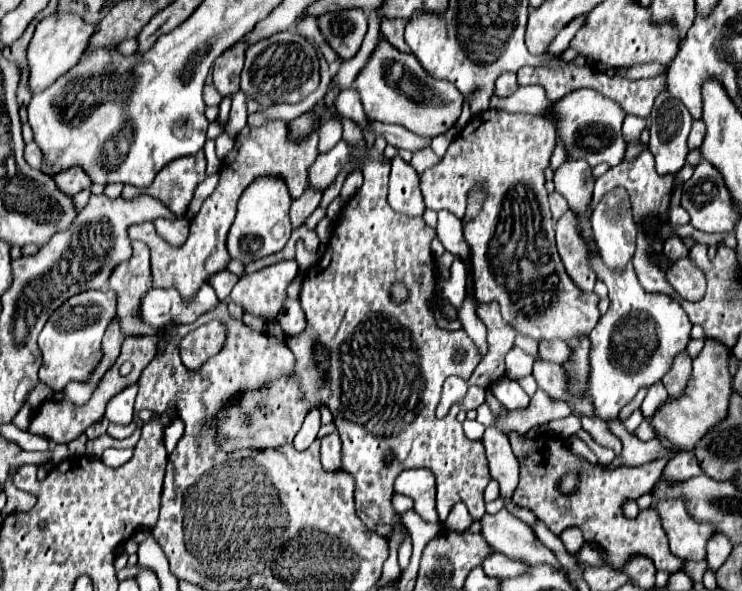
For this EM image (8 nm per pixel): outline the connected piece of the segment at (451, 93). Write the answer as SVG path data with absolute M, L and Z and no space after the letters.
M384 41L374 49L368 65L360 71L356 89L368 119L396 123L428 139L434 139L454 127L464 105L462 95L456 91L456 87L452 87L452 83L430 77L412 53L394 51L394 47Z

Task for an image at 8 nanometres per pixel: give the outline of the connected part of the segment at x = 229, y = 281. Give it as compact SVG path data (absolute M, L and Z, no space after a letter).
M224 269L224 271L220 271L220 273L210 275L210 277L208 277L208 285L214 287L218 299L224 301L224 299L228 299L232 287L236 285L236 279L238 279L238 275L234 275L234 273L230 273L230 271Z

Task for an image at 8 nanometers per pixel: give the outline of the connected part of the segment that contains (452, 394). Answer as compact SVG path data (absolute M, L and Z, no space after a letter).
M449 377L443 385L441 399L436 408L436 417L443 419L450 410L450 407L461 400L457 399L457 377Z

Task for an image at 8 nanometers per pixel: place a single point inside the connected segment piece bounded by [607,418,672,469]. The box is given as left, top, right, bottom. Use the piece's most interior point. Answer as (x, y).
(634, 452)

